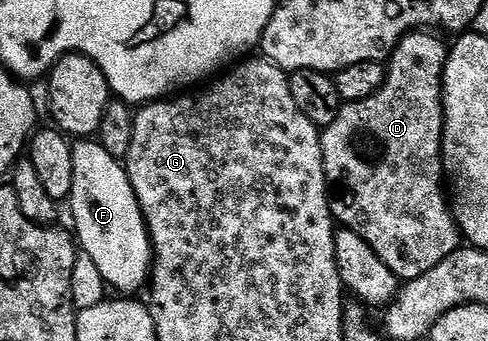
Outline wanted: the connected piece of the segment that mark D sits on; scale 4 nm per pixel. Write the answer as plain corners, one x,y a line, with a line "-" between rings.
434,29
409,31
388,57
386,80
381,89
364,101
343,105
336,121
322,131
331,213
345,230
355,231
368,241
376,257
396,273
399,281
424,277
428,269
436,269
444,257
460,246
458,222
444,190
442,170
442,74
446,68
448,43
441,37

